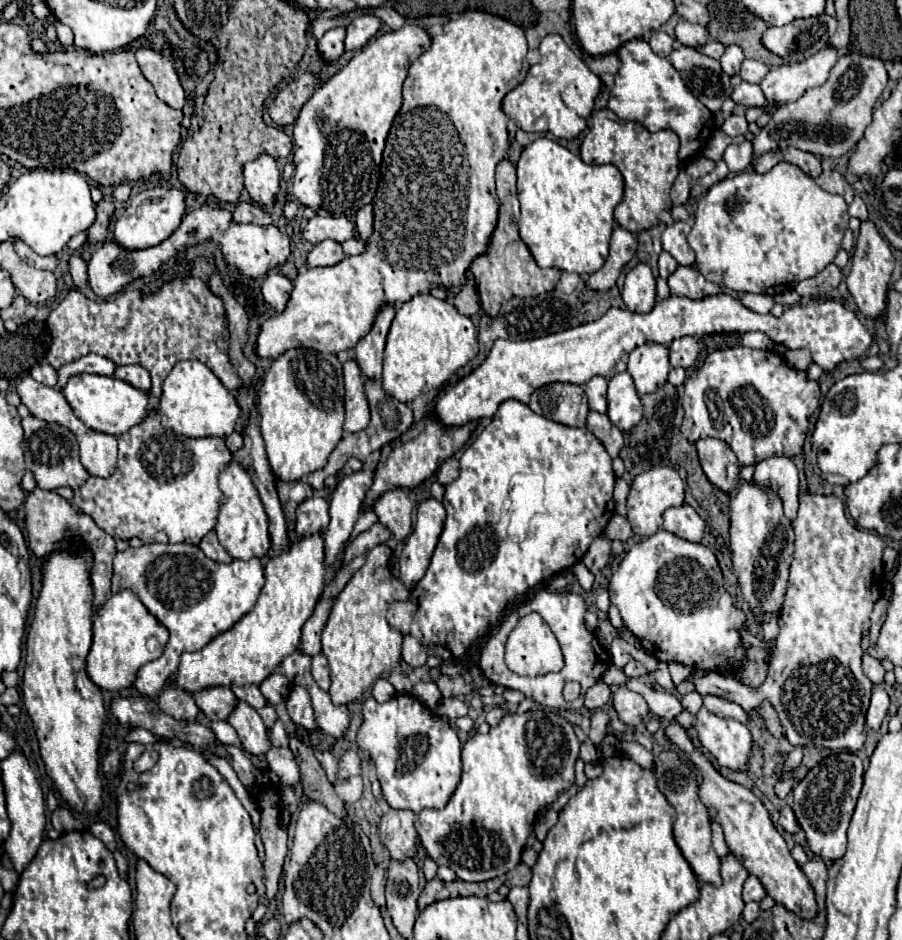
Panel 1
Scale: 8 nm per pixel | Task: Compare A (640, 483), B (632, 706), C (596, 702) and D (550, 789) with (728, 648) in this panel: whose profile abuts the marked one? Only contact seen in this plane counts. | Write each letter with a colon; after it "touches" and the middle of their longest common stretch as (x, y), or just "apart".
A: touches (650, 535)
B: apart
C: apart
D: apart

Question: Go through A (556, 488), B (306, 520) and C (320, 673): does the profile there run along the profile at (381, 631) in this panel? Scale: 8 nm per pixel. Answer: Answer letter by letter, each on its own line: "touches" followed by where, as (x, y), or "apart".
A: touches (387, 614)
B: apart
C: touches (329, 669)

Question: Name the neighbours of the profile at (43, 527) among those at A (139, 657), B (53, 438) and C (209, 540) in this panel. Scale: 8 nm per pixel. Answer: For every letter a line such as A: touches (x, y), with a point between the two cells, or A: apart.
A: touches (105, 600)
B: touches (45, 489)
C: apart

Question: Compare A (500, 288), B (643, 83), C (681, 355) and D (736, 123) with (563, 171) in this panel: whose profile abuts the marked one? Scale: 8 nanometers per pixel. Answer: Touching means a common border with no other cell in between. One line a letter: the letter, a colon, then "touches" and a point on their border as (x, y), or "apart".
A: touches (518, 229)
B: apart
C: apart
D: apart

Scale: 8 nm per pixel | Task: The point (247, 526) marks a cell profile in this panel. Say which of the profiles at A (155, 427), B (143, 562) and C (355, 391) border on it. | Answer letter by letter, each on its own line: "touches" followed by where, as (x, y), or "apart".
A: touches (221, 493)
B: touches (248, 559)
C: apart

